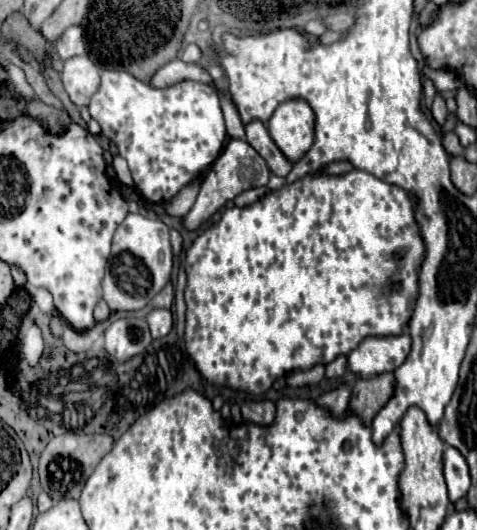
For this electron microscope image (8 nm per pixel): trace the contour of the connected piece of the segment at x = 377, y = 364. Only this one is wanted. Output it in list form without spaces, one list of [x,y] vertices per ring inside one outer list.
[[[409,334],[389,338],[365,338],[349,354],[349,368],[361,378],[373,378],[399,368],[405,362],[409,350]]]

